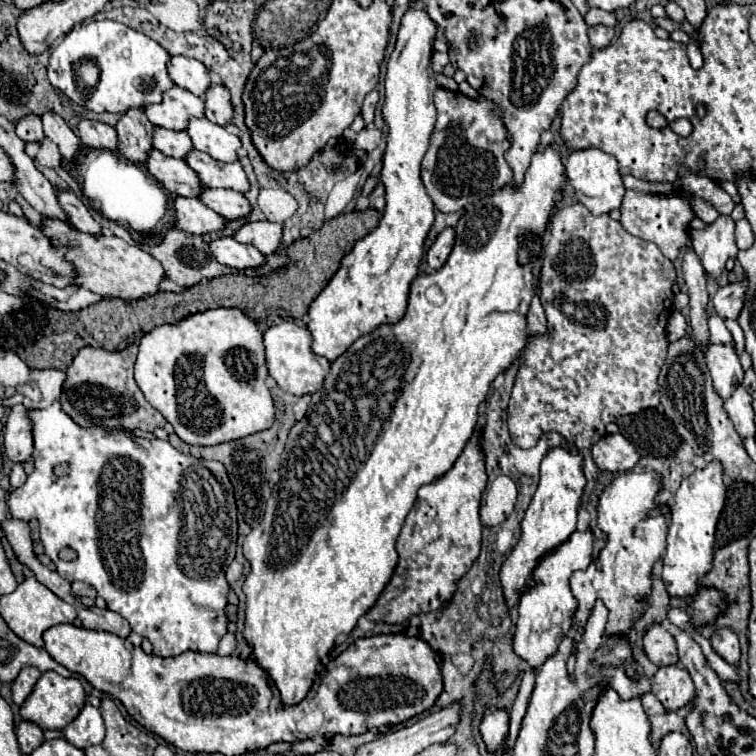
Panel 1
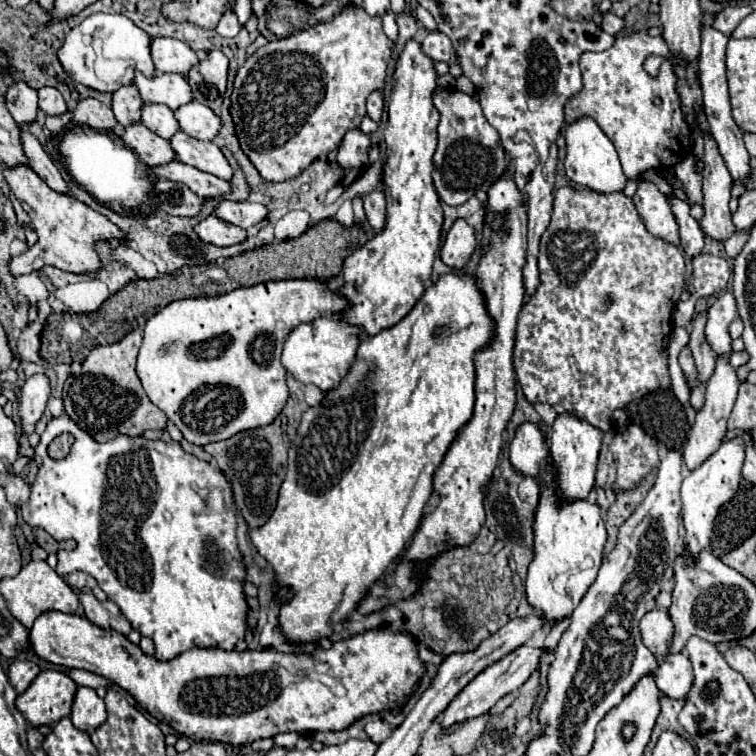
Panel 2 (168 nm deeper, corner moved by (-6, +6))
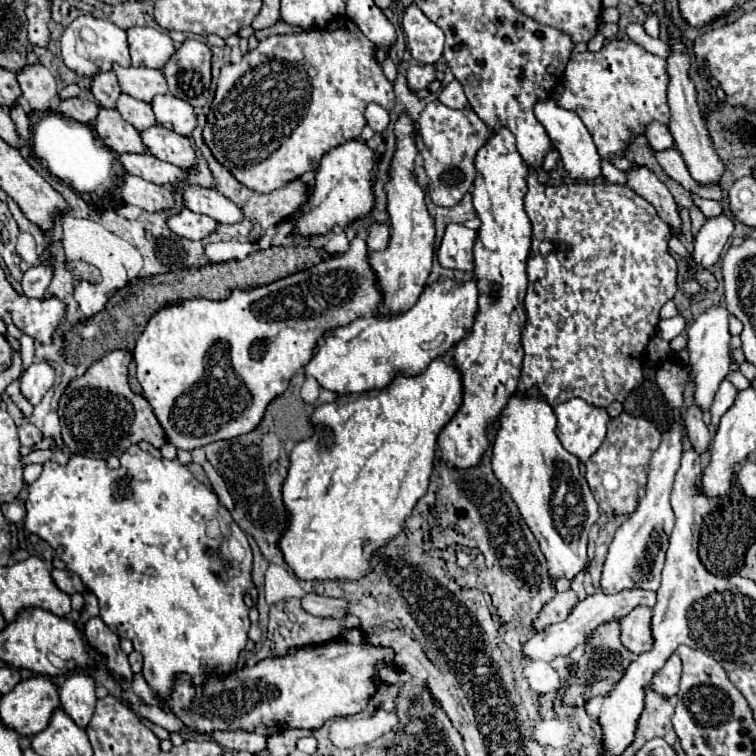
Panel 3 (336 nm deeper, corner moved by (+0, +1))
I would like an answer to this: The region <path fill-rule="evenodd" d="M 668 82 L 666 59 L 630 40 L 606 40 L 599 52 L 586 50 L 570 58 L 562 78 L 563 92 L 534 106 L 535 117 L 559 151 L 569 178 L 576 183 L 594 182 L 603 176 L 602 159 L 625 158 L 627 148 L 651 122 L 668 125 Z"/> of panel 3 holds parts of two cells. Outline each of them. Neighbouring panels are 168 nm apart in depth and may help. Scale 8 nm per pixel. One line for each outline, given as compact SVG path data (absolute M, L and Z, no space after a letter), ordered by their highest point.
M606 40L599 52L586 50L569 59L562 78L565 88L561 94L553 93L552 99L560 108L581 118L601 159L611 162L625 158L627 148L635 138L645 134L651 122L669 124L668 82L666 59L630 40Z
M552 97L539 100L534 106L535 117L544 126L546 133L552 143L552 147L557 148L561 155L561 162L570 179L574 182L594 182L603 176L601 172L601 155L593 143L593 137L581 118L565 108L560 108L553 101Z

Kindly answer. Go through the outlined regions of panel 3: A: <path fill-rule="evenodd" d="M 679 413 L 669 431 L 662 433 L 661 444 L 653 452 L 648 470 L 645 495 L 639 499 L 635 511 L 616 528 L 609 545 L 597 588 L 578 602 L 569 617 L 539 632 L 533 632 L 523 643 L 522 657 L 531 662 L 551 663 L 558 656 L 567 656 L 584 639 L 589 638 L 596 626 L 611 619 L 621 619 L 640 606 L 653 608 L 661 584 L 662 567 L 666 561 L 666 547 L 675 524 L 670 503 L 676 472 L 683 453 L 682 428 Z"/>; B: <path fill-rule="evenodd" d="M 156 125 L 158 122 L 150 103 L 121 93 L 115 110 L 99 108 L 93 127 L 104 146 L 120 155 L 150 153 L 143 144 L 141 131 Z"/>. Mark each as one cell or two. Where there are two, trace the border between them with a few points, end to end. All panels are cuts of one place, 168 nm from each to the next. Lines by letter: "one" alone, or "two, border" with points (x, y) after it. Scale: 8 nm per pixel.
A: two, border (599, 586), (605, 594), (617, 593), (625, 589), (648, 589), (656, 592)
B: two, border (117, 109), (118, 113), (140, 133)

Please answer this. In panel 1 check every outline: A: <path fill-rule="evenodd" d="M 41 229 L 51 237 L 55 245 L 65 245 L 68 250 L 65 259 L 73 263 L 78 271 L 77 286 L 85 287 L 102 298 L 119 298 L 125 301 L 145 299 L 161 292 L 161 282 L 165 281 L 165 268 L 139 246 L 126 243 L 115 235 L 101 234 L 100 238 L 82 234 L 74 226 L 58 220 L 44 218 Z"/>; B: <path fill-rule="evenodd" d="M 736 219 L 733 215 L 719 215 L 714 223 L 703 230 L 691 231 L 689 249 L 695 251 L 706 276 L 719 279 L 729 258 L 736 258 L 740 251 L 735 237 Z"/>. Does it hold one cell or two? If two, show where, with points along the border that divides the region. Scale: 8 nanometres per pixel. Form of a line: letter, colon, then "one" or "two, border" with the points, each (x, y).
A: one
B: one

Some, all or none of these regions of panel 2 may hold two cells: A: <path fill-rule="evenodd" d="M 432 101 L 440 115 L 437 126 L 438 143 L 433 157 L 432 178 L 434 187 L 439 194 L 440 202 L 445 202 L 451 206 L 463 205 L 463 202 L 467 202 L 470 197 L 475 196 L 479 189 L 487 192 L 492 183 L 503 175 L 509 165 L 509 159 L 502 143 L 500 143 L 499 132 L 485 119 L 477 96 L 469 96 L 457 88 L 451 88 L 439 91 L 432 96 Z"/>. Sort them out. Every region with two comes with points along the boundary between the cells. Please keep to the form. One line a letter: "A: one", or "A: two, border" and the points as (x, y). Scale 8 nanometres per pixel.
A: one

